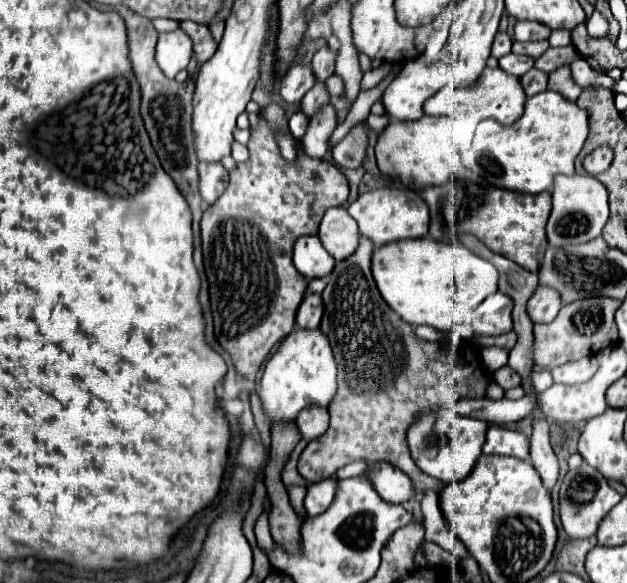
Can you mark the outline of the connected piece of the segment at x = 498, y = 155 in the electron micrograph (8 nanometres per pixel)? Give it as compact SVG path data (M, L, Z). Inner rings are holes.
M545 90L527 100L523 116L511 124L503 126L495 120L483 120L473 138L469 154L463 158L465 166L475 174L483 176L495 186L539 194L551 190L553 178L557 174L575 174L575 158L583 150L589 136L589 114L575 102L569 102L559 92Z

